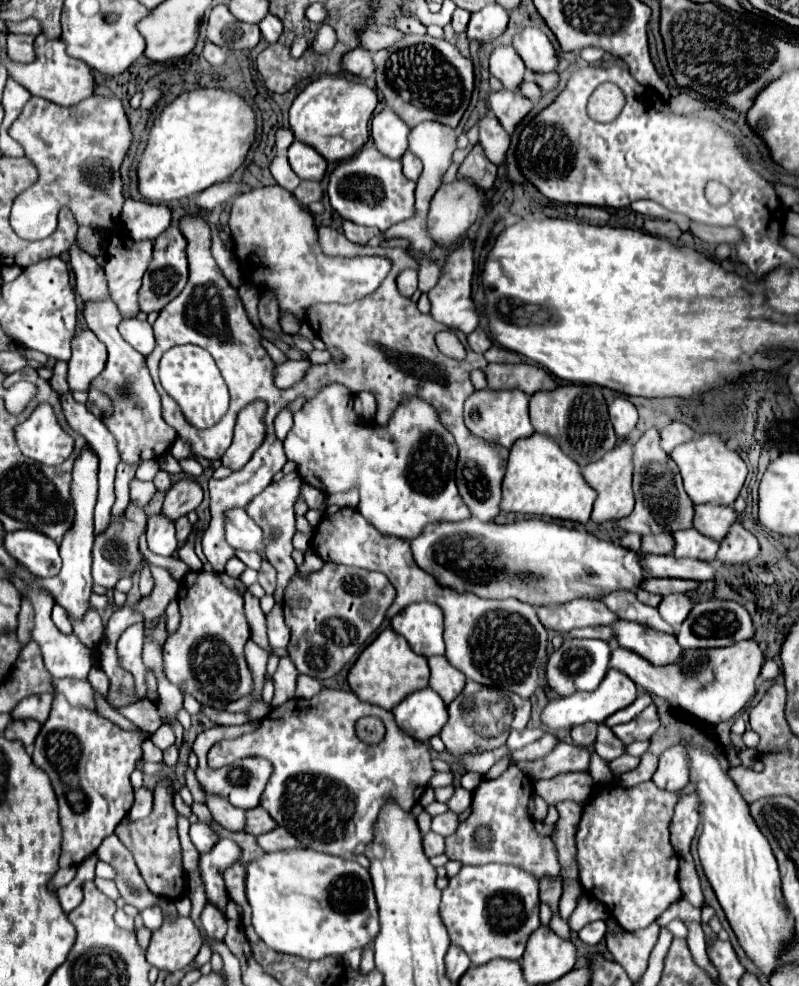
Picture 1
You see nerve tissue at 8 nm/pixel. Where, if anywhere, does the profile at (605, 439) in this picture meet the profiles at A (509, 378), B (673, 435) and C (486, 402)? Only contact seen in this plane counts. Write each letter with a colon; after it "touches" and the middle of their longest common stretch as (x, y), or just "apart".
A: touches (543, 390)
B: apart
C: touches (528, 416)

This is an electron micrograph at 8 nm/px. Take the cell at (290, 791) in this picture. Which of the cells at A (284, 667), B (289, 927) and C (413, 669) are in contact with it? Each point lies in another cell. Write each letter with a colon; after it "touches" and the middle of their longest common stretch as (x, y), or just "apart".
A: touches (283, 702)
B: touches (328, 853)
C: touches (369, 702)

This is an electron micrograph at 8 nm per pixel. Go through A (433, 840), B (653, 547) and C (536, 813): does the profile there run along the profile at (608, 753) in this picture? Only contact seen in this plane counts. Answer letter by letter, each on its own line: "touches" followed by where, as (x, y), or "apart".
A: apart
B: apart
C: apart

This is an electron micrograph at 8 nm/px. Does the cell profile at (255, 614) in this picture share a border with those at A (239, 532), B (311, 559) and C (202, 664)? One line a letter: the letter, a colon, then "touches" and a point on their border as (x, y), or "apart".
A: apart
B: apart
C: touches (246, 617)

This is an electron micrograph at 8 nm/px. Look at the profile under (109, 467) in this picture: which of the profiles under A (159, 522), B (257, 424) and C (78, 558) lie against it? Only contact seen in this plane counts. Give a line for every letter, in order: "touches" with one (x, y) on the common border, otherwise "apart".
A: apart
B: apart
C: touches (98, 485)

